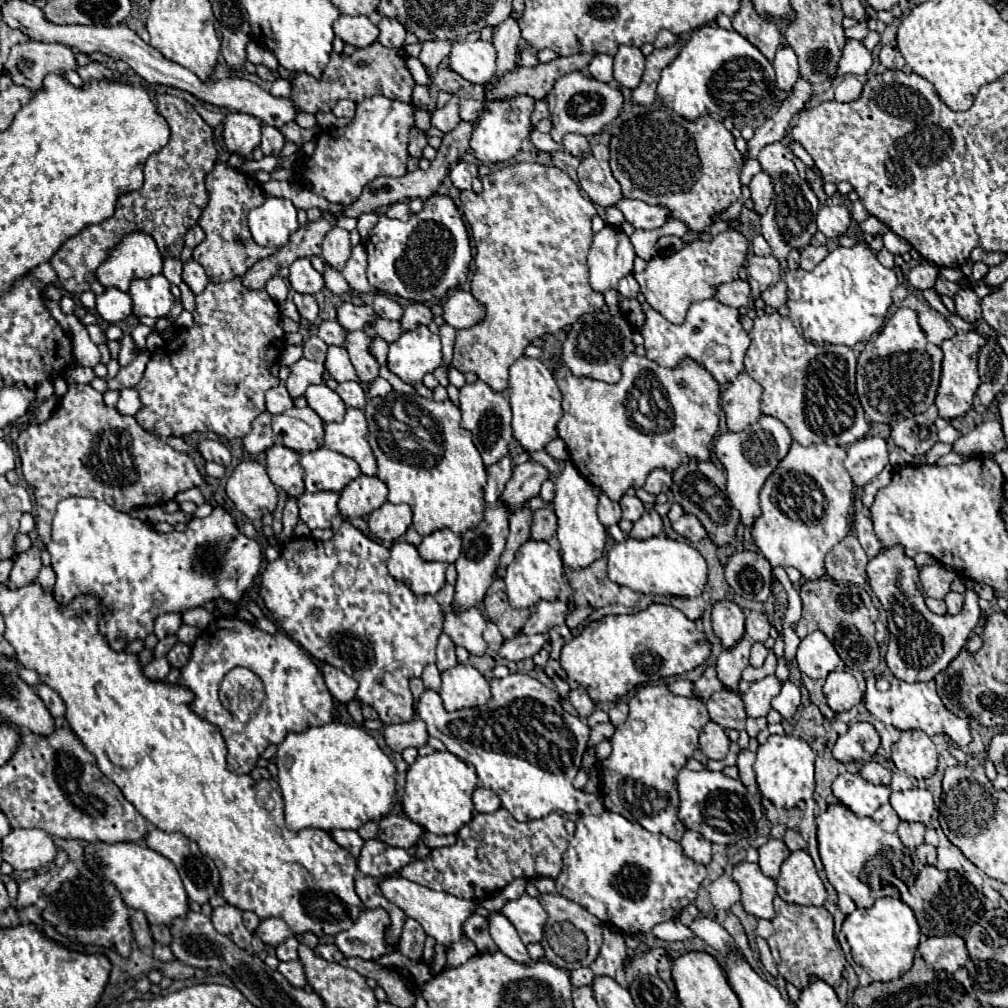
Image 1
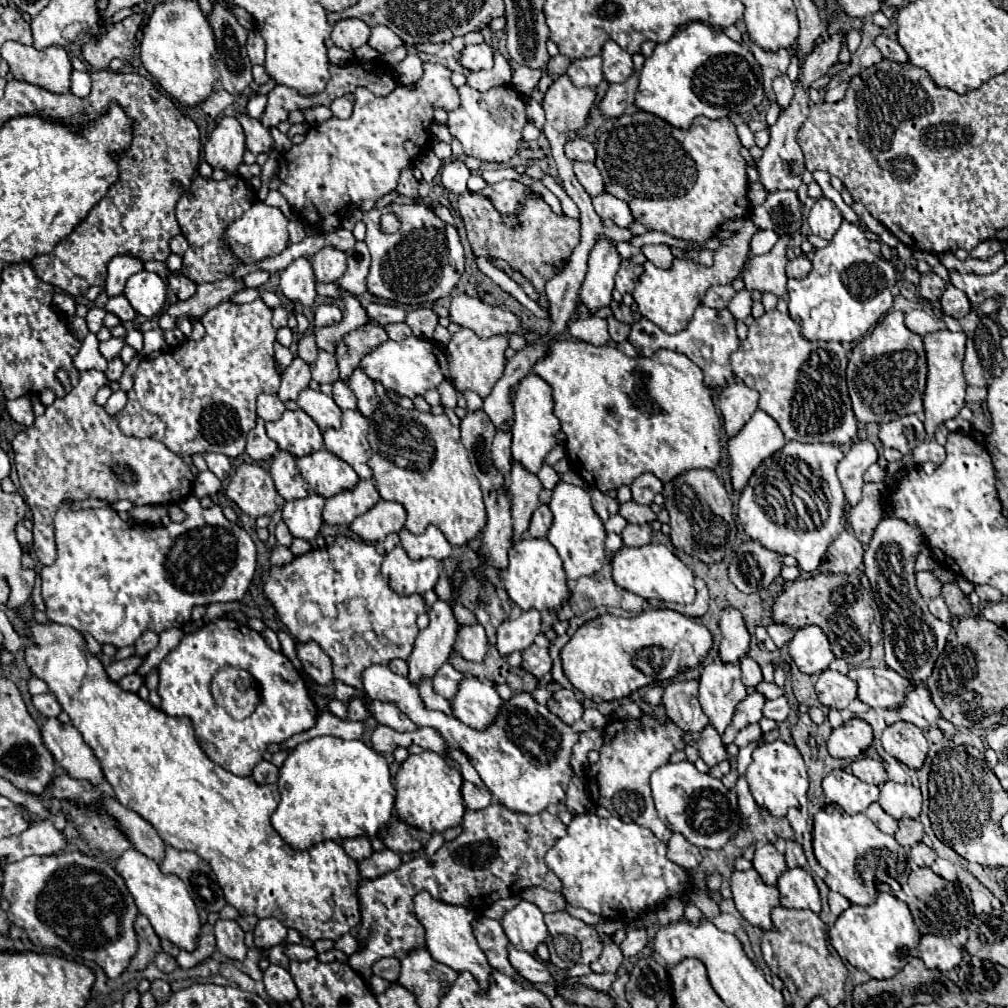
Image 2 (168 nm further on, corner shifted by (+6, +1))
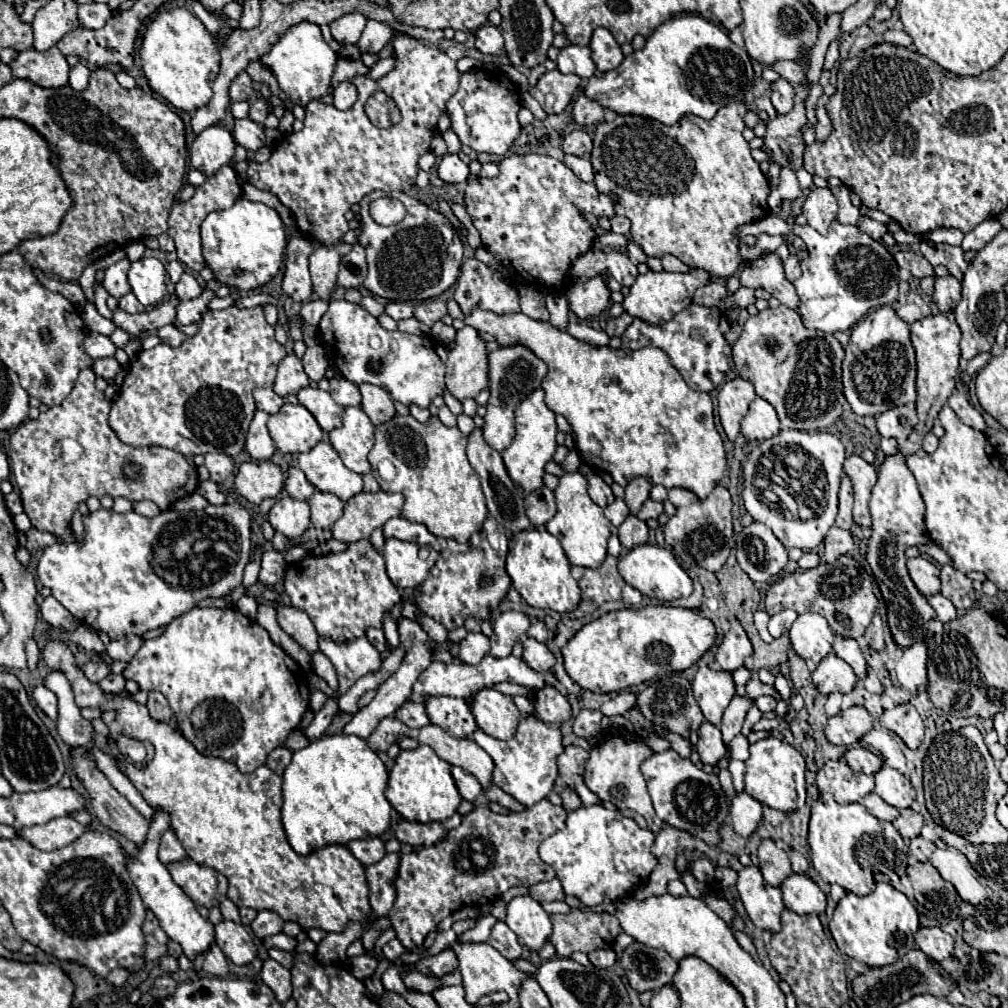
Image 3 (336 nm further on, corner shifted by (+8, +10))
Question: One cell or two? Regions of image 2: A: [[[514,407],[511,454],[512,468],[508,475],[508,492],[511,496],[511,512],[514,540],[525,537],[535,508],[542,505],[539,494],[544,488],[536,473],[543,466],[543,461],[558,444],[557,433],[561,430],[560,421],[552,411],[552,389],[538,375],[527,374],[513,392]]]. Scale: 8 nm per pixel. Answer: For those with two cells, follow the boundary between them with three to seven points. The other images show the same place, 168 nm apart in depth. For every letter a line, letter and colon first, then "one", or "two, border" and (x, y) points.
A: two, border (512, 463), (517, 462), (529, 473), (535, 474)

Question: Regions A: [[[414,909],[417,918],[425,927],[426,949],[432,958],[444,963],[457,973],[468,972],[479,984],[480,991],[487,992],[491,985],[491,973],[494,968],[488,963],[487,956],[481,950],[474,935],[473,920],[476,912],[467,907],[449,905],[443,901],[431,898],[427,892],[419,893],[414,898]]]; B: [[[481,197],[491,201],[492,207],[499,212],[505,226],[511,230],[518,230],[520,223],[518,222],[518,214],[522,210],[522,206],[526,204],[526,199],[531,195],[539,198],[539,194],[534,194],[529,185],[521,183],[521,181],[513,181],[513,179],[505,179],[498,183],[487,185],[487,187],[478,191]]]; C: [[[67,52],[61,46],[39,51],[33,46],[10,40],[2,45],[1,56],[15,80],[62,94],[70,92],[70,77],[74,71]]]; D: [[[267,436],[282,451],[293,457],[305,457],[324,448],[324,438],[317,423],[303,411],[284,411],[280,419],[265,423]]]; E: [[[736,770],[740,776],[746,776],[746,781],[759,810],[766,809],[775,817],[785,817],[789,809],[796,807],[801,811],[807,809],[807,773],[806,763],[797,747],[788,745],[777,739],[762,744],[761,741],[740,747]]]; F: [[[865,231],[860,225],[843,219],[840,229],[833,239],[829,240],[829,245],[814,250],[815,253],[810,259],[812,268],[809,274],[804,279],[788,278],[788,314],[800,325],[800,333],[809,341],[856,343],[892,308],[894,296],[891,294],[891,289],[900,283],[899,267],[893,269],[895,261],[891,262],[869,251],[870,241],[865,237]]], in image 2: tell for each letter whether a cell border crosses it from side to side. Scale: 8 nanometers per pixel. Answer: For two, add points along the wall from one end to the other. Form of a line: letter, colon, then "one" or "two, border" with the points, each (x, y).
A: one
B: one
C: one
D: one
E: two, border (761, 745), (751, 753), (750, 763), (745, 769), (746, 775)
F: one

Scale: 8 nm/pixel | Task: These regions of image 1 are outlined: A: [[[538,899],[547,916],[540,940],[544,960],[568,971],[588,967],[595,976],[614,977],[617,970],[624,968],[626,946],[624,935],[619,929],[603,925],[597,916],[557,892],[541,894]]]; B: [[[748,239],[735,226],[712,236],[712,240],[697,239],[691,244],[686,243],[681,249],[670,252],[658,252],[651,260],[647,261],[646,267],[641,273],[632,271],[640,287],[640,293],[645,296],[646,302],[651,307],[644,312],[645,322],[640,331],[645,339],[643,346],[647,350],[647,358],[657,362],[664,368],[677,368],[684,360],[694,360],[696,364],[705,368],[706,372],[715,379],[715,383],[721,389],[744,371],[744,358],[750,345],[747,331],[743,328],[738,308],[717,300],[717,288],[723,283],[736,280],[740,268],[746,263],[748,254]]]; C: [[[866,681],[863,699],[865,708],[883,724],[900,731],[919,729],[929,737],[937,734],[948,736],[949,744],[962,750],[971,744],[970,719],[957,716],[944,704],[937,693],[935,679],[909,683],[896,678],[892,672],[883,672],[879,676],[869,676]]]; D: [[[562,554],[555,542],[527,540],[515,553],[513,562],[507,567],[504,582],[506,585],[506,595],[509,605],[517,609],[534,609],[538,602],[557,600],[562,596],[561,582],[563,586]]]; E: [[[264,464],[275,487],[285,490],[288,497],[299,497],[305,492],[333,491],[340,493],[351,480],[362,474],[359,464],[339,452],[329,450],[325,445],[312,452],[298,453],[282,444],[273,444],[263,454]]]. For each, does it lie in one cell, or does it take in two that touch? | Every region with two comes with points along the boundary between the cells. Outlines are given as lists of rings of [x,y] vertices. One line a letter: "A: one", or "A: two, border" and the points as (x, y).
A: two, border (604, 925), (602, 927), (602, 943), (598, 953), (595, 959), (587, 966)
B: two, border (715, 297), (694, 300), (688, 306), (680, 323), (670, 321), (659, 311), (651, 308)
C: one
D: one
E: two, border (300, 453), (298, 461), (301, 467), (303, 486), (306, 491)

